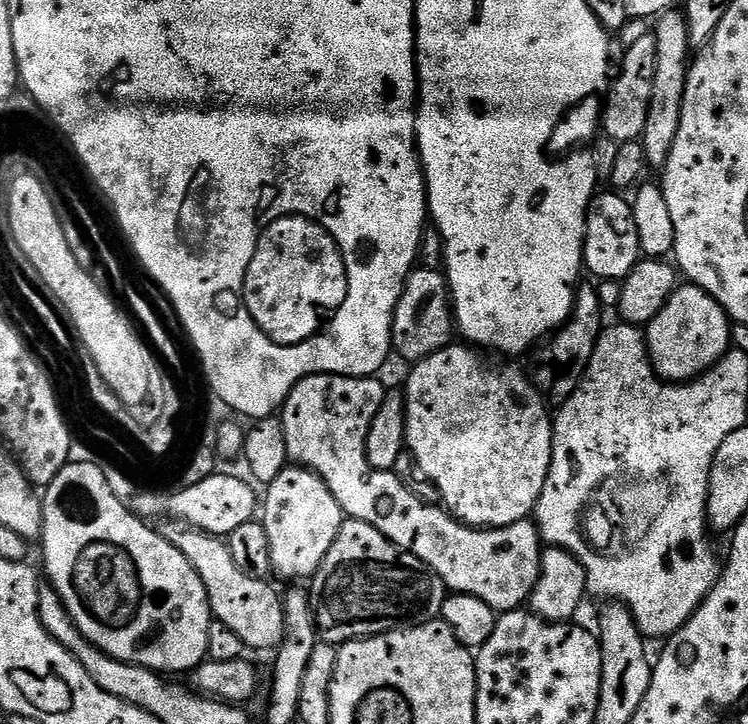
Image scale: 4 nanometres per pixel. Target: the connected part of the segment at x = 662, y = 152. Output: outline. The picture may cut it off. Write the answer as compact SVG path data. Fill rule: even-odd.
M683 11L662 12L655 17L654 24L656 24L656 29L654 29L656 38L654 90L652 91L650 110L646 114L642 143L646 150L648 168L660 170L670 158L670 146L674 146L674 138L678 134L678 126L682 122L682 102L688 81L690 49L688 46L688 23Z

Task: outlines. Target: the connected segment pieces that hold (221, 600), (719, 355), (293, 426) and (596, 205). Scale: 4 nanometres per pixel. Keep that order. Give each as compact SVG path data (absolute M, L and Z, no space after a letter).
M168 522L164 526L162 535L192 563L198 578L202 578L213 617L226 622L226 626L230 626L230 630L242 638L245 649L275 649L284 637L284 601L281 593L276 593L268 580L242 574L242 570L234 566L234 558L230 558L228 545L221 537L211 536L208 532L200 532L179 522Z
M691 282L681 283L670 294L666 306L646 325L652 369L665 382L687 382L703 376L730 351L731 327L728 313L709 292Z
M321 374L299 380L288 395L282 412L282 419L288 429L289 461L318 474L322 482L326 482L330 494L334 494L345 517L374 526L390 543L412 552L427 568L431 568L435 576L442 578L445 589L482 598L482 602L486 602L486 606L493 608L497 614L523 609L532 599L532 591L540 573L540 529L531 519L519 520L505 528L473 528L462 524L443 507L421 502L395 471L383 472L370 466L366 458L366 434L385 395L386 387L380 378Z
M616 190L597 191L586 214L586 234L584 235L584 267L596 275L597 281L623 281L642 259L638 230L634 226L634 210L631 203L623 200Z

